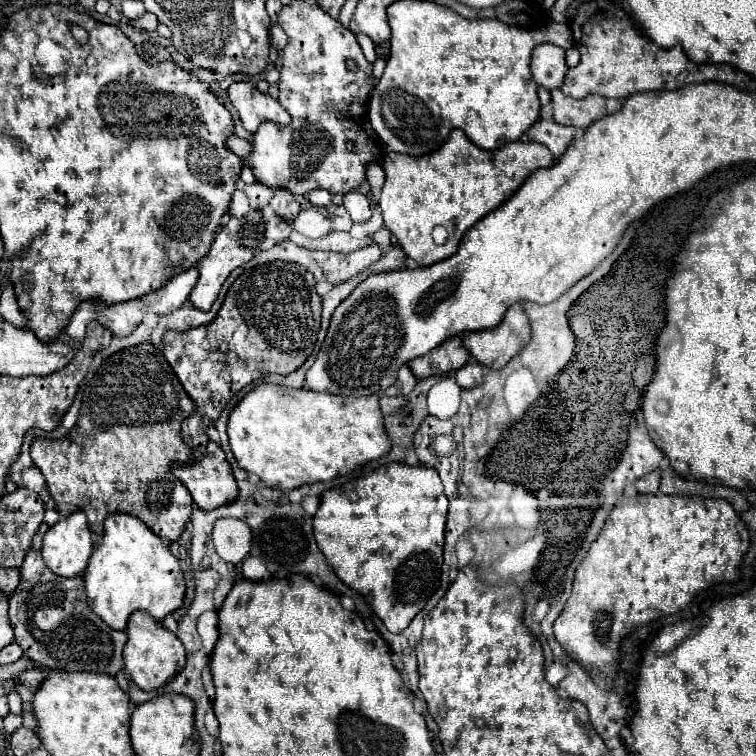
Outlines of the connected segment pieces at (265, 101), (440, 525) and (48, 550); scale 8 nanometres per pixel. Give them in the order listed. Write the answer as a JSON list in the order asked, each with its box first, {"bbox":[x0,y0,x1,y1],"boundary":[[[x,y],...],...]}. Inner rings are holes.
[{"bbox":[228,82,290,132],"boundary":[[[232,82],[228,98],[236,106],[240,120],[248,132],[256,132],[264,120],[288,124],[290,114],[280,106],[276,98],[260,92],[252,82]]]},{"bbox":[314,462,448,634],"boundary":[[[390,462],[380,466],[372,476],[326,490],[320,496],[320,508],[314,514],[314,538],[336,576],[362,596],[368,596],[374,612],[386,628],[400,634],[424,608],[428,596],[440,586],[446,512],[448,498],[442,490],[442,480],[436,468],[426,464],[408,466],[402,462]]]},{"bbox":[42,510,92,576],"boundary":[[[74,510],[70,516],[50,526],[50,530],[44,534],[42,558],[58,576],[80,576],[84,574],[92,546],[86,514],[84,510]]]}]

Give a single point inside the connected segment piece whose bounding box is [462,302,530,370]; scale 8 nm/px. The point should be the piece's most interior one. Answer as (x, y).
(494, 347)

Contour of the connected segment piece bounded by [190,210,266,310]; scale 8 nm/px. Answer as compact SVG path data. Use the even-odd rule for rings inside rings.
M250 210L248 216L244 218L236 218L236 216L230 216L228 224L220 228L220 232L216 234L214 242L212 242L212 248L210 252L200 260L198 264L198 270L200 270L200 278L190 294L190 302L200 308L200 310L210 310L212 302L216 300L224 280L228 278L228 274L242 266L244 262L252 260L260 250L262 250L262 242L264 242L264 228L266 228L266 222L260 214L260 210Z

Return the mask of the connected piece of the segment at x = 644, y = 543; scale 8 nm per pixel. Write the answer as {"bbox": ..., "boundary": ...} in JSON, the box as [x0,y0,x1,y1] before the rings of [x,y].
{"bbox":[554,494,750,670],"boundary":[[[636,494],[636,496],[620,496],[620,500],[616,502],[616,506],[612,506],[602,532],[598,534],[598,538],[590,544],[584,560],[578,564],[576,572],[574,572],[574,582],[572,582],[572,594],[564,606],[564,610],[560,612],[560,616],[554,622],[554,638],[556,642],[560,642],[560,646],[566,650],[566,654],[580,662],[584,668],[594,666],[598,670],[606,670],[606,668],[614,668],[618,670],[618,646],[620,646],[620,638],[624,634],[628,634],[632,628],[636,626],[644,626],[650,620],[656,620],[662,614],[672,614],[678,612],[680,608],[684,608],[696,592],[712,586],[714,582],[730,582],[738,578],[738,566],[742,562],[744,552],[748,550],[750,538],[748,538],[748,528],[742,522],[742,518],[738,516],[738,512],[732,508],[730,502],[726,500],[714,500],[714,498],[702,498],[702,496],[668,496],[668,494]]]}

